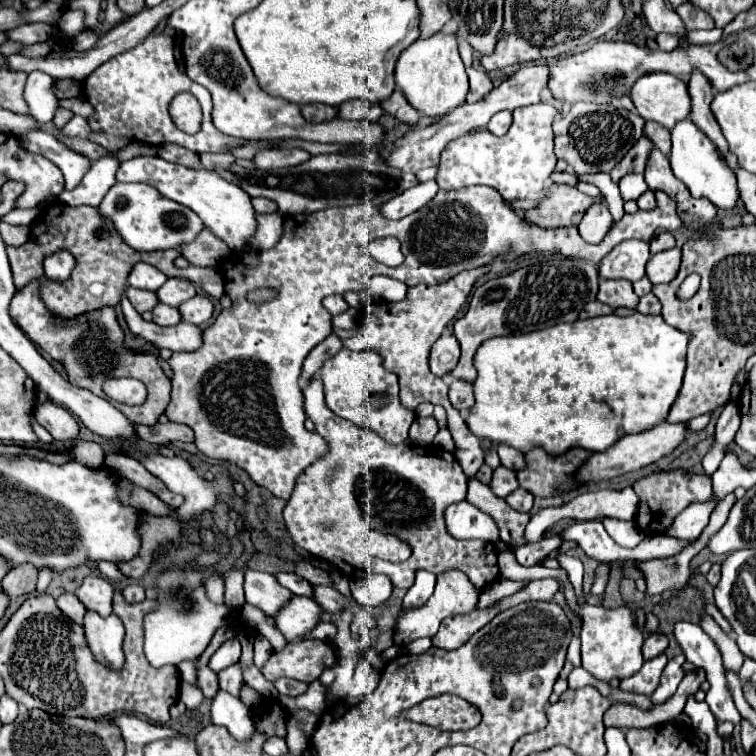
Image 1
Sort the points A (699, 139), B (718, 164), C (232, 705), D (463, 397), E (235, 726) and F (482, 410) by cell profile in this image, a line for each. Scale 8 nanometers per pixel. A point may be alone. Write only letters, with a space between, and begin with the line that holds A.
A B
C E
D
F

